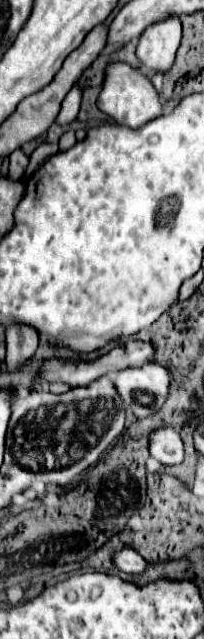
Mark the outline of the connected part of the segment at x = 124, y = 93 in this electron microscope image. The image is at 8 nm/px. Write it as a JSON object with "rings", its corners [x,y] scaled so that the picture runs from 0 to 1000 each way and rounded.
{"rings":[[[554,95],[544,102],[525,102],[505,139],[475,155],[475,167],[515,180],[554,183],[583,196],[623,196],[652,202],[672,202],[672,199],[711,196],[721,189],[789,180],[789,158],[779,158],[760,136],[740,133],[740,127],[681,108],[642,105],[632,99],[603,99],[603,95]]]}

